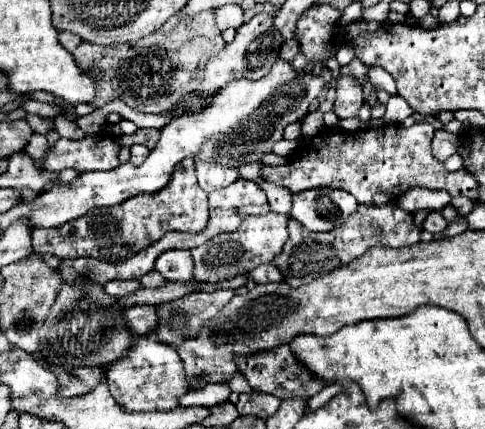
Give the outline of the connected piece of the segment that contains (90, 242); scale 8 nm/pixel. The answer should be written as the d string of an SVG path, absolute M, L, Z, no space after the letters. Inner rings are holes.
M185 160L177 166L173 182L157 194L137 194L113 208L97 208L59 228L33 230L33 246L37 254L53 254L57 258L99 258L99 260L125 260L157 240L165 232L203 232L209 222L207 194L199 188L195 176L195 164Z

